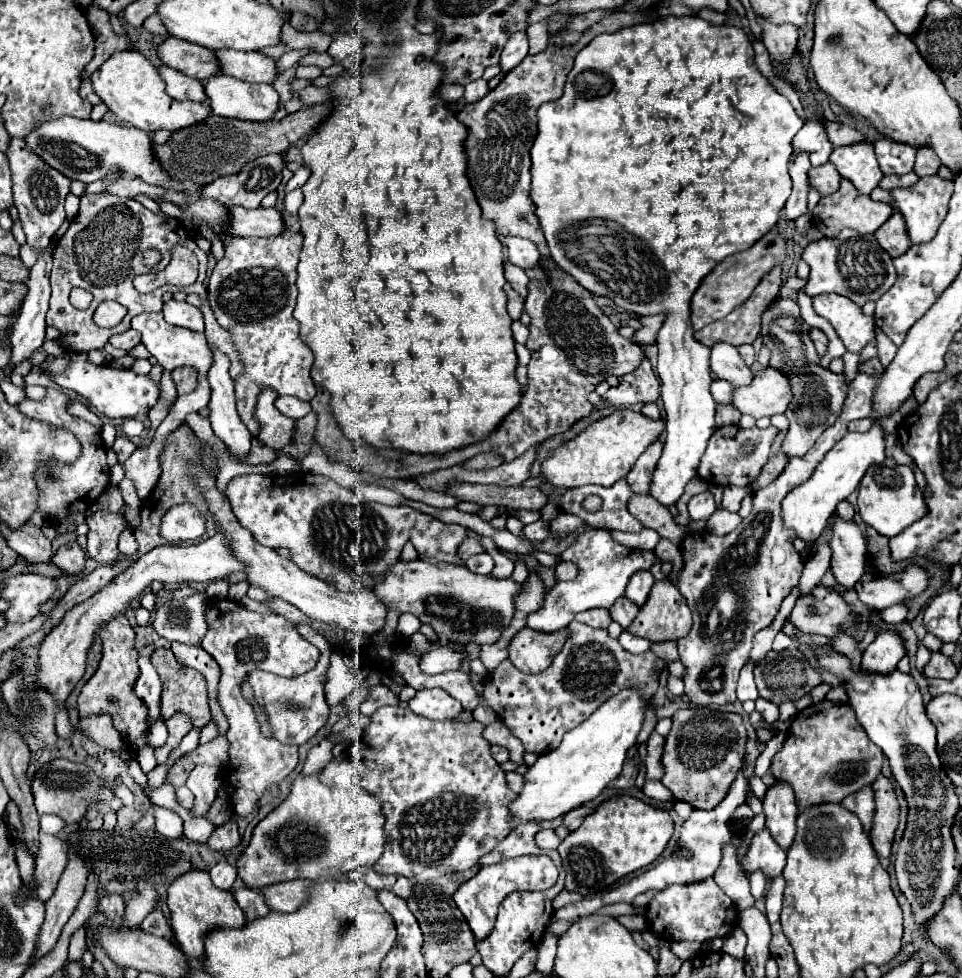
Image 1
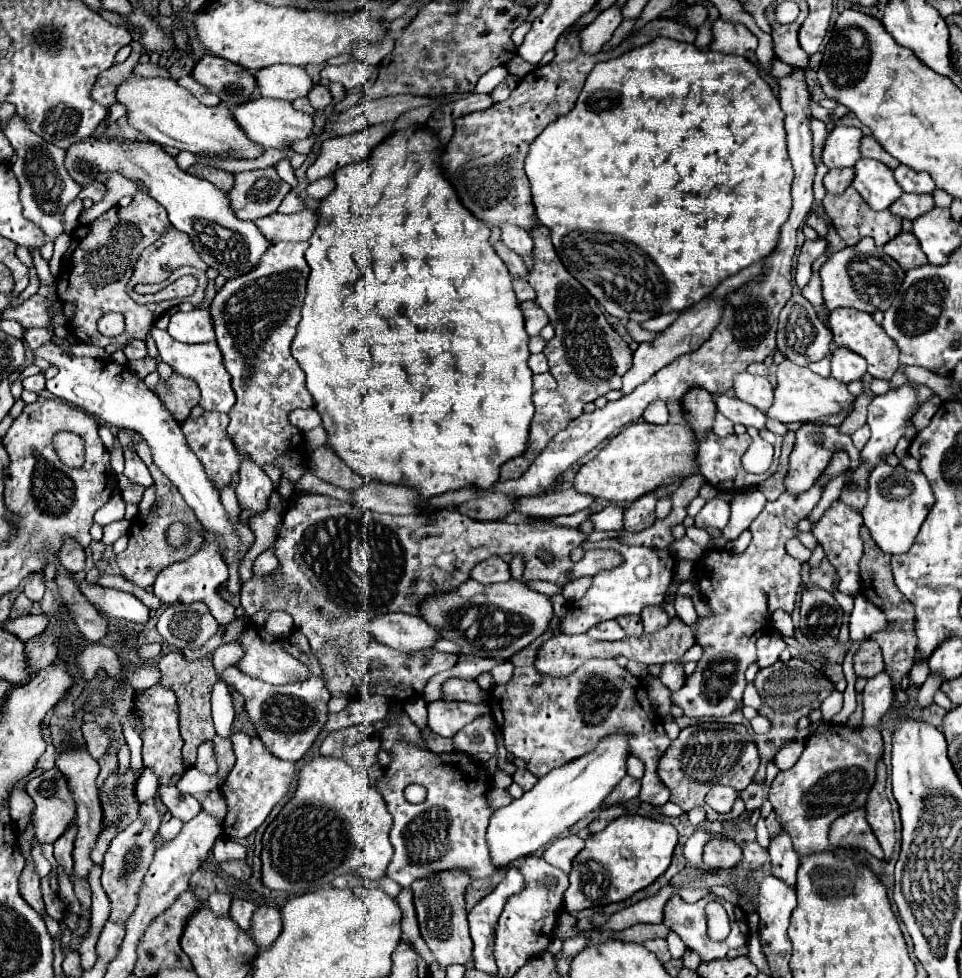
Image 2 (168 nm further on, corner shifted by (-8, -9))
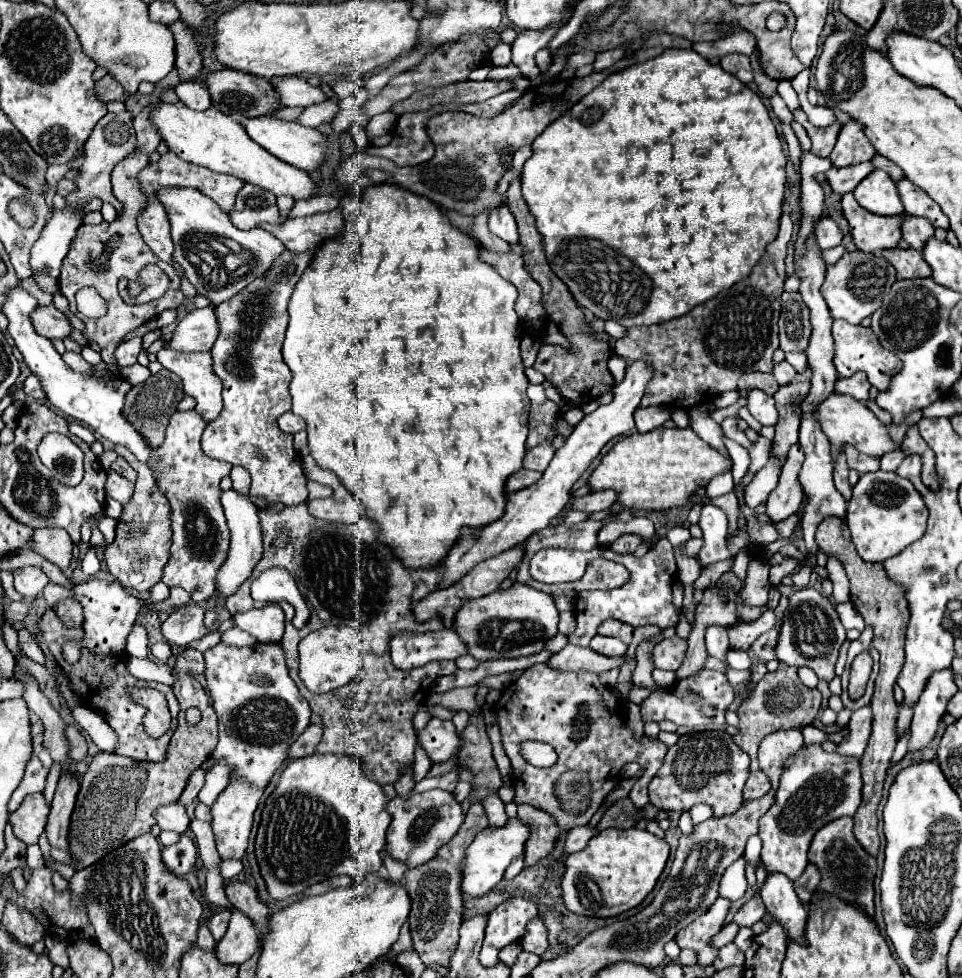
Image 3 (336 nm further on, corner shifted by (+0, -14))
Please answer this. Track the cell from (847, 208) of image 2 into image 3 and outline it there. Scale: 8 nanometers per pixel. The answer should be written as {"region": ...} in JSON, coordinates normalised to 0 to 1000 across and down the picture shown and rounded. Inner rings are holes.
{"region":[[[886,196],[875,200],[875,213],[884,229],[886,243],[896,258],[909,258],[909,256],[933,252],[938,243],[938,235],[936,235],[940,225],[938,221],[917,223],[913,219],[904,219],[900,213],[896,213],[890,207]]]}

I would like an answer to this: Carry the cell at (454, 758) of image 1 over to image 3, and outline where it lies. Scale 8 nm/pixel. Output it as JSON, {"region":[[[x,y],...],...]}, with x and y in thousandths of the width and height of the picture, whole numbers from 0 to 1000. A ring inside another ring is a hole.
{"region":[[[445,808],[439,812],[432,812],[428,818],[405,818],[403,830],[407,832],[407,843],[403,847],[401,855],[401,867],[399,873],[405,873],[412,879],[418,879],[424,883],[424,888],[439,885],[451,873],[466,861],[470,855],[478,849],[482,840],[482,832],[478,822],[472,818],[470,812],[462,808]]]}

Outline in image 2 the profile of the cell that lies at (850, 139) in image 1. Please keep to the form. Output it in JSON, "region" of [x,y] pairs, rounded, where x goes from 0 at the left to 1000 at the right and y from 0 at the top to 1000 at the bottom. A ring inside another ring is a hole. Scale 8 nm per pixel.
{"region":[[[896,140],[894,142],[894,156],[896,156],[896,161],[906,161],[906,163],[923,169],[925,173],[936,169],[936,165],[929,163],[925,156],[921,156],[919,150],[909,140]]]}

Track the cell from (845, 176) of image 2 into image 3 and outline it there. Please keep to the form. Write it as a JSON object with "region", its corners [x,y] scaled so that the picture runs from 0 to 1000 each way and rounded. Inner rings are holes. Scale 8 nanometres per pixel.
{"region":[[[896,166],[892,170],[884,170],[884,172],[865,172],[859,176],[863,190],[867,192],[867,196],[871,198],[879,198],[879,196],[888,196],[888,192],[906,176],[911,174],[906,166]]]}

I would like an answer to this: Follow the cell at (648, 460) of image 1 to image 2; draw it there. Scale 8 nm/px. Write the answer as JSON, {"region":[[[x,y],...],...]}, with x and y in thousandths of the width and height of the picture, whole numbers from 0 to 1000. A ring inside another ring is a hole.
{"region":[[[680,502],[669,504],[667,508],[657,512],[655,516],[651,516],[649,539],[653,543],[667,543],[667,541],[676,539],[682,533],[680,518],[682,518],[682,504]]]}

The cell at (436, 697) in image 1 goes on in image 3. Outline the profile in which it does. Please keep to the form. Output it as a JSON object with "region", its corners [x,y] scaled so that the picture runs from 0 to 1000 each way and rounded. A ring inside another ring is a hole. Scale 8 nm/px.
{"region":[[[449,734],[441,746],[435,748],[435,759],[445,771],[449,781],[459,781],[466,779],[468,775],[474,773],[478,765],[478,755],[468,736],[457,736]]]}

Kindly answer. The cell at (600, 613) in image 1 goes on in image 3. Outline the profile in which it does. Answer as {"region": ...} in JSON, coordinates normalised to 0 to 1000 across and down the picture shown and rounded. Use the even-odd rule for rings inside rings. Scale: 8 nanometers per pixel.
{"region":[[[617,650],[613,656],[613,663],[626,671],[634,673],[644,673],[651,669],[651,658],[642,656],[640,652],[630,652],[630,650]]]}

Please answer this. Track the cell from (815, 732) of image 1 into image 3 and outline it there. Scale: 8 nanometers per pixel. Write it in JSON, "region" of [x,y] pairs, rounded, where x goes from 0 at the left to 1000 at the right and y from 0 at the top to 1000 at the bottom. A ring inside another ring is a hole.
{"region":[[[852,761],[834,763],[813,791],[813,804],[809,806],[805,824],[790,840],[788,855],[794,861],[792,883],[796,892],[809,892],[827,900],[840,883],[840,865],[848,849],[869,836],[886,834],[894,824],[894,810],[896,796],[892,777],[859,769]]]}

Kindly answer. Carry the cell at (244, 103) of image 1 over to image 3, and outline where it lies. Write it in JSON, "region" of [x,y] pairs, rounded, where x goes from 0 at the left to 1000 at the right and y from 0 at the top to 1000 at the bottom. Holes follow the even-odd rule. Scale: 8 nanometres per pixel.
{"region":[[[270,119],[270,121],[256,121],[252,125],[256,137],[266,145],[270,147],[274,153],[279,153],[283,160],[287,160],[289,164],[297,166],[297,168],[304,168],[312,174],[318,174],[318,176],[326,176],[337,164],[339,164],[339,155],[341,155],[341,139],[331,135],[328,131],[318,131],[318,129],[312,129],[308,125],[295,125],[287,119]]]}

